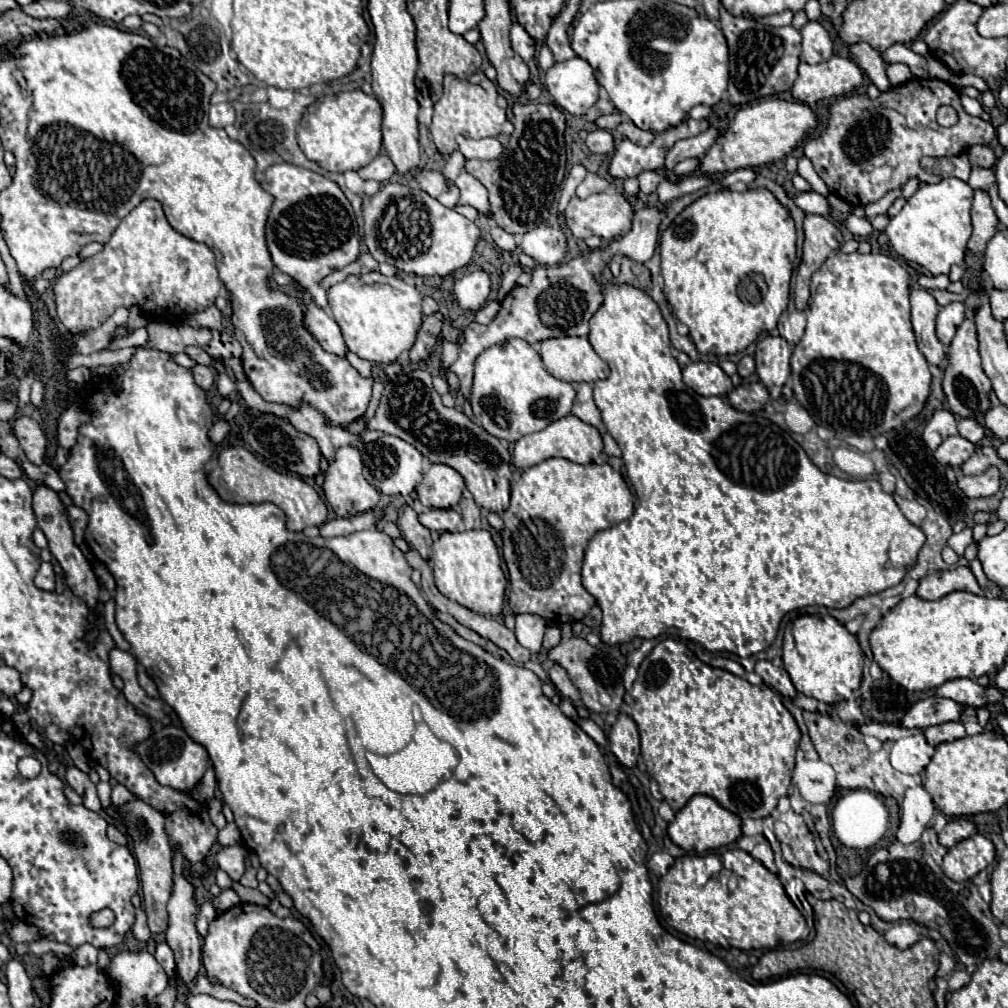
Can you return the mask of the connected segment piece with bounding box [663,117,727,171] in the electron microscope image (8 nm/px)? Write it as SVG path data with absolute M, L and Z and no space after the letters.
M713 117L711 119L711 127L705 133L701 133L697 137L691 137L691 139L681 139L679 143L675 143L671 147L671 151L667 151L663 169L665 171L673 171L673 167L679 161L689 159L689 157L701 157L715 143L715 139L725 131L725 127L727 127L727 119Z

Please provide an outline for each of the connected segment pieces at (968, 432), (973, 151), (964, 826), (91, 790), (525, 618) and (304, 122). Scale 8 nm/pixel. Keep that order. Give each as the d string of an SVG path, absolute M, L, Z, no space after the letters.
M959 419L957 429L959 429L959 435L969 439L971 443L979 443L985 435L985 429L975 419Z
M975 145L975 147L971 147L967 151L967 157L977 167L987 167L989 169L995 163L995 153L987 145Z
M965 817L953 819L951 823L947 823L947 827L939 833L939 843L945 847L953 847L955 843L971 837L977 831L977 825Z
M69 767L65 771L65 781L83 799L83 807L87 807L89 811L101 811L101 803L99 803L99 797L97 797L97 789L91 783L91 779L87 777L87 773L83 773L77 767Z
M515 615L515 637L531 653L539 651L545 629L547 621L539 615Z
M347 91L347 93L337 93L337 95L327 95L323 99L317 99L313 105L309 105L307 113L301 119L301 129L297 133L297 141L301 151L309 161L315 161L323 169L331 173L345 173L345 171L359 171L375 155L381 151L381 103L373 95L365 95L363 91Z

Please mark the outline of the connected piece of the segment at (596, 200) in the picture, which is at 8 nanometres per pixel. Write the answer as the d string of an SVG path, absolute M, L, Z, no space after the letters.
M603 191L603 193L595 193L589 195L587 199L579 199L573 197L569 207L565 209L565 217L567 217L567 229L579 237L579 239L587 239L591 235L603 237L607 241L625 235L631 229L631 219L633 219L633 203L617 191Z

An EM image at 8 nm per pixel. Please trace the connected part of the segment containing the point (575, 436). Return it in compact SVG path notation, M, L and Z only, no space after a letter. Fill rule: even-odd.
M565 415L563 419L549 423L543 431L537 431L519 439L513 447L513 463L519 469L529 469L549 457L563 457L573 463L593 463L597 461L601 453L603 453L603 439L601 439L599 429L589 423L583 423L575 415Z

